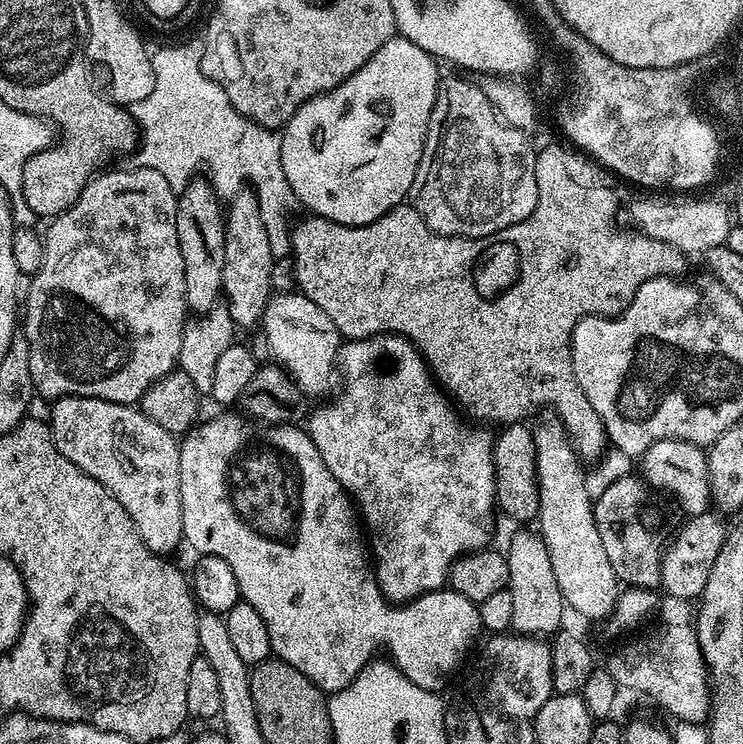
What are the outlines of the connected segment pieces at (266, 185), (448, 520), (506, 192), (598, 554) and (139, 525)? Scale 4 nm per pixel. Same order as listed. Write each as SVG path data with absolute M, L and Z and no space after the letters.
M176 44L173 48L160 48L151 53L154 66L154 90L142 102L134 105L134 115L138 129L139 167L158 170L166 182L177 190L183 190L197 175L199 168L208 168L207 179L221 198L231 198L245 187L244 180L249 180L251 191L256 193L256 201L270 238L270 250L273 257L287 257L290 252L290 223L288 207L294 204L290 182L282 170L280 157L280 136L273 129L246 119L230 102L226 90L218 82L210 82L200 69L202 47L196 44Z
M381 334L368 336L364 340L348 340L341 347L338 357L338 376L339 379L340 376L344 379L344 385L340 388L340 397L333 404L322 405L309 418L308 424L306 423L306 431L308 437L314 442L318 454L322 454L322 462L326 462L330 474L334 474L336 481L344 487L344 491L354 501L363 523L369 524L366 532L370 537L370 552L375 557L374 571L376 580L380 583L382 594L393 605L403 606L409 600L416 600L419 596L426 595L427 592L441 591L448 584L448 574L452 570L452 565L461 556L467 556L470 552L478 552L489 547L488 523L492 520L491 512L494 512L496 502L496 475L492 462L494 440L491 435L488 437L483 432L483 430L485 431L483 427L467 428L460 421L459 414L452 409L453 401L445 395L441 385L434 379L428 365L424 363L424 357L420 355L420 351L403 336Z
M445 75L436 91L414 189L414 196L418 198L416 206L426 226L443 236L479 238L530 218L538 202L538 182L534 148L528 145L528 140L525 133L500 119L499 112L479 83L471 84L460 76Z
M559 423L535 425L532 437L536 447L536 477L540 483L540 514L538 517L538 535L544 541L550 554L550 566L554 566L554 578L558 578L558 590L562 590L562 598L569 609L572 608L580 616L588 620L600 620L611 617L616 608L618 581L610 566L610 558L606 558L606 550L602 547L602 538L598 538L598 526L592 513L593 501L586 490L585 473L580 473L581 461L576 451L569 444L564 429Z
M61 396L52 404L52 441L74 466L94 478L111 496L118 498L122 510L130 514L142 542L157 554L172 554L184 540L182 494L180 493L180 444L177 437L154 422L139 407L115 404L93 396Z

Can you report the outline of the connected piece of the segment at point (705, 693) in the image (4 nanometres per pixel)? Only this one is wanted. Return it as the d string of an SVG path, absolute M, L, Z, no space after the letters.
M672 624L665 632L652 632L624 644L606 661L610 678L635 694L645 692L677 721L704 724L710 716L710 681L700 653L695 627Z

